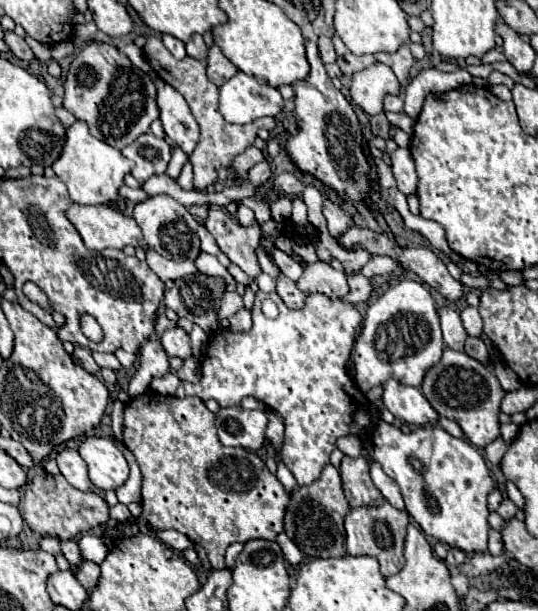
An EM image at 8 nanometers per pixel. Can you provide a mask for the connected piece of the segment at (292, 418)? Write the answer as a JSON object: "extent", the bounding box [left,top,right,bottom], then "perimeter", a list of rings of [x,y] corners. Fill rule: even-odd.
{"extent":[175,291,371,485],"perimeter":[[[257,291],[253,327],[249,331],[219,331],[209,341],[207,355],[201,361],[199,383],[181,381],[175,395],[215,399],[221,407],[239,405],[243,397],[251,395],[275,409],[285,421],[283,463],[299,485],[309,485],[319,479],[339,437],[365,435],[371,429],[367,399],[347,375],[347,361],[359,325],[361,315],[351,303],[313,293],[303,309],[293,311],[275,291]],[[265,299],[273,299],[279,307],[275,319],[263,315],[261,303]]]}

